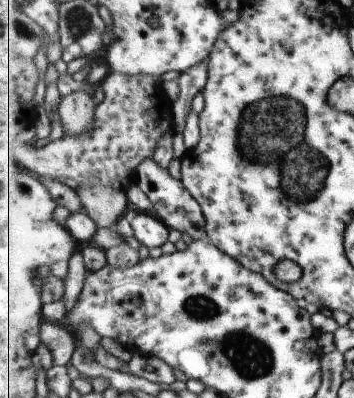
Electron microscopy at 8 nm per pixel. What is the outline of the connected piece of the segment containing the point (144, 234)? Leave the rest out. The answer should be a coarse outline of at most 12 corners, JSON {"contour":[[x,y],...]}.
{"contour":[[154,212],[131,215],[138,241],[164,247],[171,228]]}

